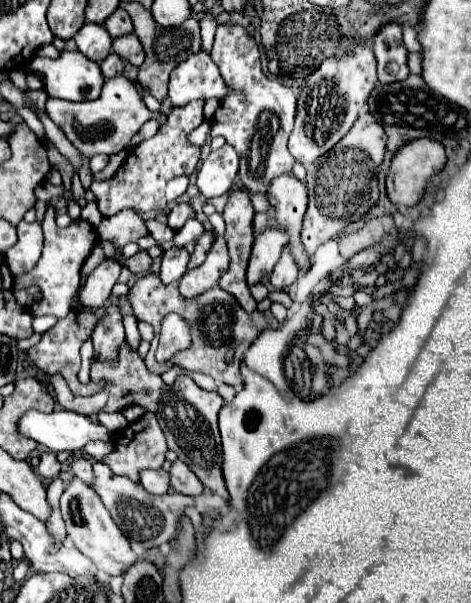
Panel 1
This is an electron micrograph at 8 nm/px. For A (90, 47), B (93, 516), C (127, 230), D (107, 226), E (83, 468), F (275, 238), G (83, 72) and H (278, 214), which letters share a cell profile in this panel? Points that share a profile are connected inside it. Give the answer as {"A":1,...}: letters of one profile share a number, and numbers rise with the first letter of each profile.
{"A":1,"B":2,"C":3,"D":3,"E":4,"F":5,"G":6,"H":7}

